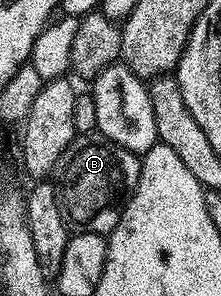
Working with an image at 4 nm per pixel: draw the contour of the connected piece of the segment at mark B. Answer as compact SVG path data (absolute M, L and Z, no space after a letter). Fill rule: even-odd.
M97 133L79 134L68 145L68 149L56 161L58 179L56 190L58 202L69 222L82 223L85 230L94 233L92 217L100 213L100 209L108 209L117 197L117 185L125 193L133 192L134 186L142 172L142 164L136 158L135 152L116 145L112 140L106 139ZM66 187L78 187L78 191L70 191L70 199L66 199ZM110 187L110 188L109 188Z

